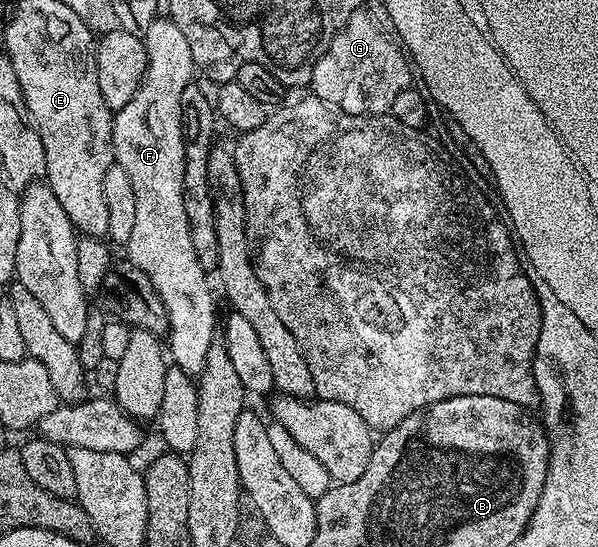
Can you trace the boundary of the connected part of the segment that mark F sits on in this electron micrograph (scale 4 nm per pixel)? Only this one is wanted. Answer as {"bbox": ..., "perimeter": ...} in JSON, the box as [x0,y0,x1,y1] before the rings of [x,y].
{"bbox":[113,16,217,375],"perimeter":[[[158,16],[151,27],[147,27],[143,40],[147,51],[147,71],[143,75],[139,91],[131,95],[131,103],[127,103],[127,107],[113,113],[113,156],[116,164],[127,171],[131,178],[131,187],[135,187],[135,227],[131,230],[127,259],[132,265],[139,267],[139,271],[143,271],[147,279],[151,279],[151,287],[159,291],[159,299],[163,299],[163,307],[167,307],[167,349],[171,354],[172,364],[178,365],[184,373],[200,375],[204,371],[204,363],[207,362],[207,351],[215,342],[213,327],[217,307],[213,303],[213,293],[209,290],[210,274],[195,256],[191,231],[187,227],[187,211],[183,211],[185,137],[181,133],[181,100],[183,87],[194,80],[195,66],[187,38],[168,16]]]}

